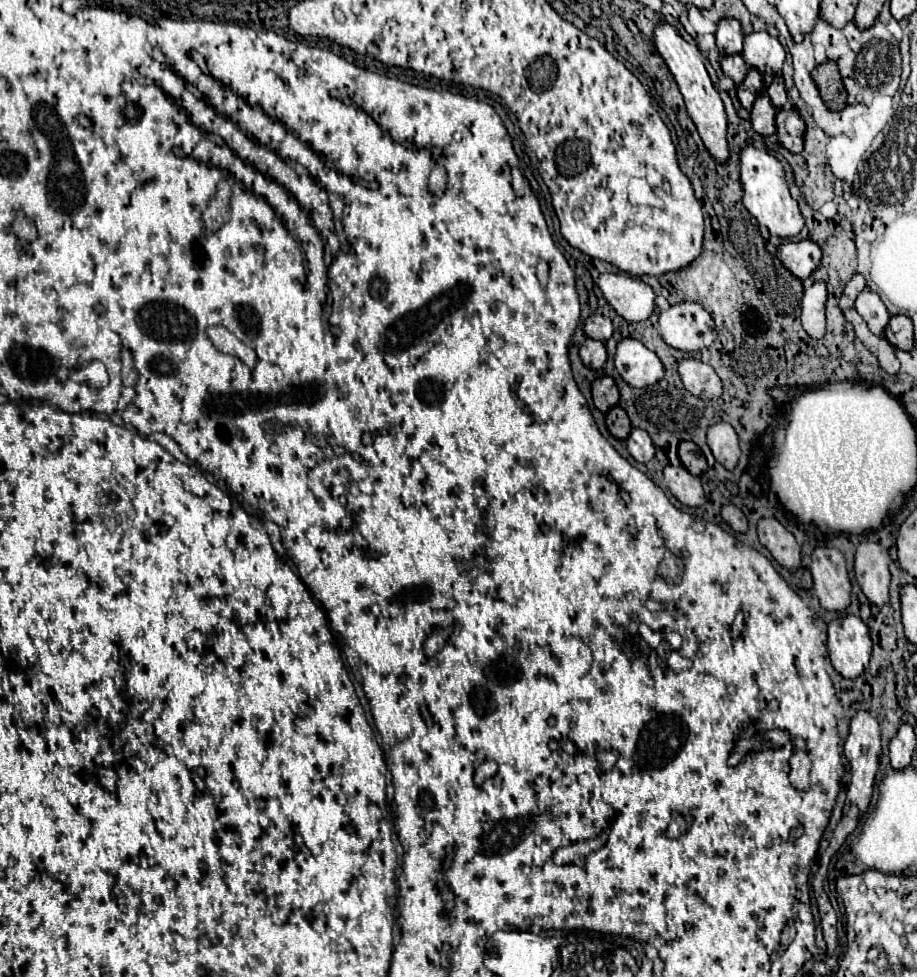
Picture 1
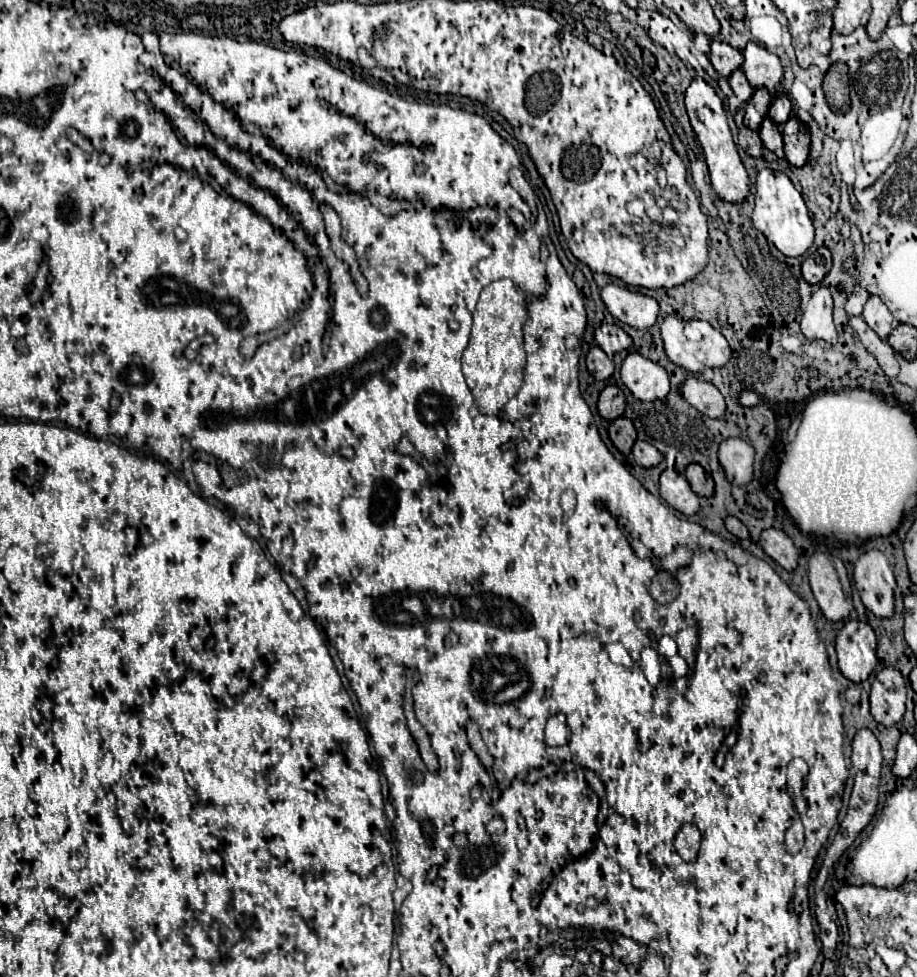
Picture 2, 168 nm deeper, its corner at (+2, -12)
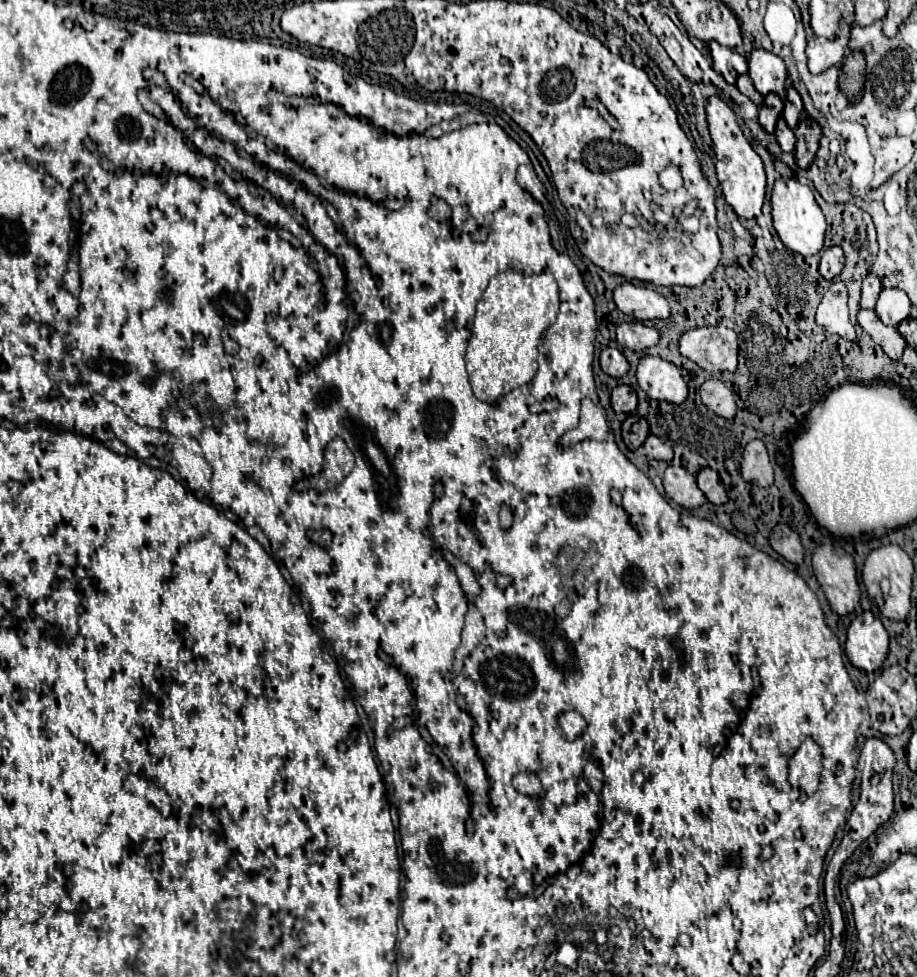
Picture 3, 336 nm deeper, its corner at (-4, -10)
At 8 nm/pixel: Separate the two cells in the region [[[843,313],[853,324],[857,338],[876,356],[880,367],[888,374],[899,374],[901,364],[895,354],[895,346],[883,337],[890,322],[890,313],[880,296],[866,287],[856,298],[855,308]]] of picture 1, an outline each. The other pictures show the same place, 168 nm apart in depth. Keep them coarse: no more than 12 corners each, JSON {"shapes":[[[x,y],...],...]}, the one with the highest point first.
{"shapes":[[[864,288],[855,310],[883,336],[890,313],[876,292]],[[855,308],[843,313],[857,338],[888,374],[901,364],[885,337],[872,334]]]}

